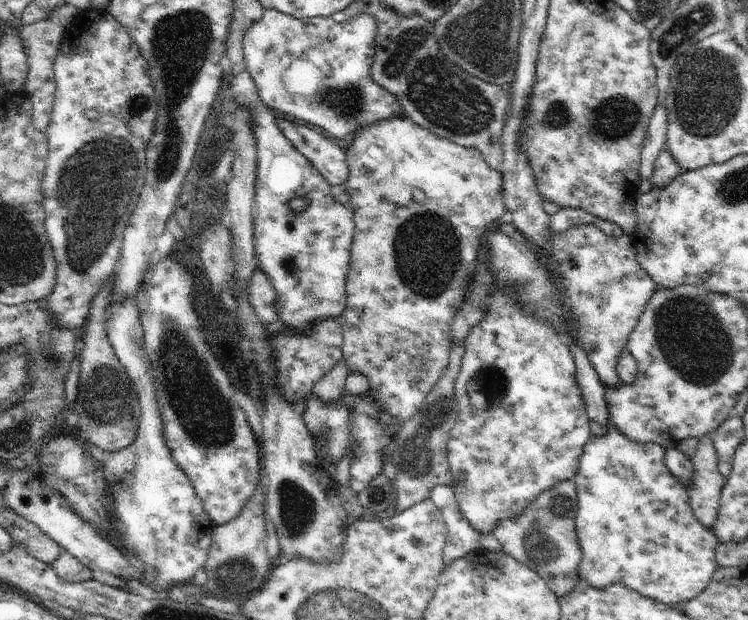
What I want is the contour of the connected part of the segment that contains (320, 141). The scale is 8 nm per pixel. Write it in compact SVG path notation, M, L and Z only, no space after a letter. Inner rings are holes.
M281 115L277 118L277 125L290 144L315 166L331 187L342 184L349 177L342 143L324 138L312 128L294 123L293 118L286 120Z

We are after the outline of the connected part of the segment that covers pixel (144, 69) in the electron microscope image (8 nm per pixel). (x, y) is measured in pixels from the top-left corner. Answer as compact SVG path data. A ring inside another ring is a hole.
M88 8L85 11L79 11L71 23L64 28L60 48L53 64L53 73L55 76L56 90L52 105L51 121L45 130L49 144L49 153L41 187L43 192L43 205L47 214L45 229L49 243L52 245L52 250L55 250L57 279L54 290L52 294L46 298L46 302L47 313L51 316L49 322L54 327L58 326L60 329L68 329L70 331L73 328L80 328L80 326L86 325L93 298L100 292L104 283L112 276L112 273L116 270L117 261L121 258L125 230L128 226L131 214L136 208L147 175L147 144L155 131L159 98L151 83L148 61L141 55L140 47L132 40L132 37L128 34L127 28L122 26L106 8Z

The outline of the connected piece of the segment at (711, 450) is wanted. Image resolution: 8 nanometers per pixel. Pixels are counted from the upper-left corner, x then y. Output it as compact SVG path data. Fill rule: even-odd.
M709 435L699 437L696 452L689 457L693 464L691 483L687 486L691 507L698 522L711 528L720 508L721 490L726 477L718 470L717 452Z

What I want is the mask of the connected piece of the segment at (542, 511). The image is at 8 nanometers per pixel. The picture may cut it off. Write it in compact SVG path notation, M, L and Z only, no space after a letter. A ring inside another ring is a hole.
M573 479L561 482L533 500L515 519L504 519L496 528L503 552L536 571L559 599L566 596L579 579L583 555L575 518L578 510L577 486Z

